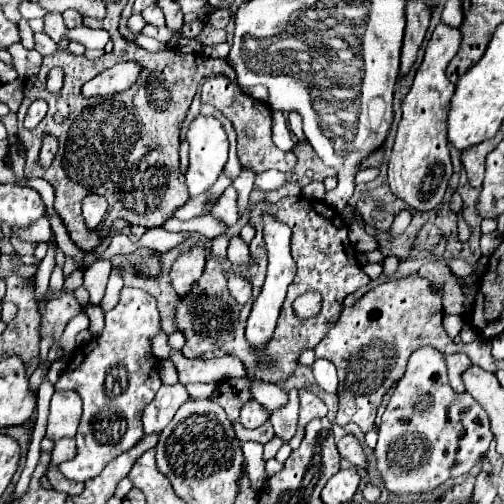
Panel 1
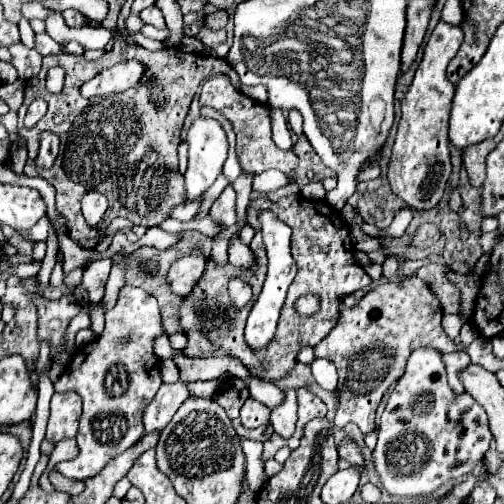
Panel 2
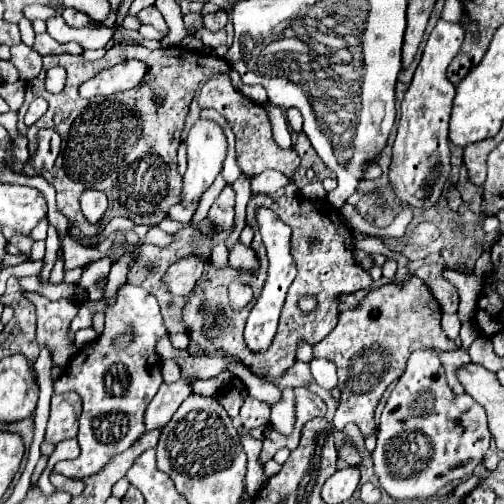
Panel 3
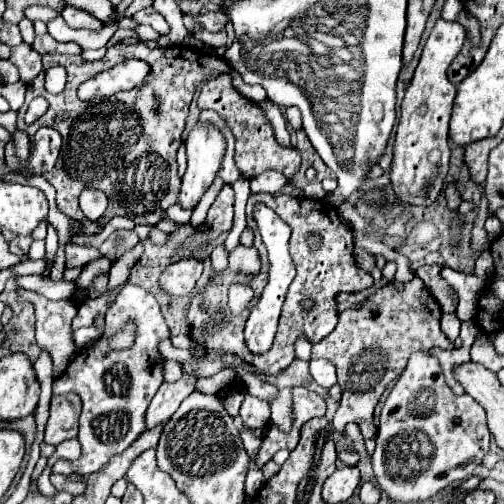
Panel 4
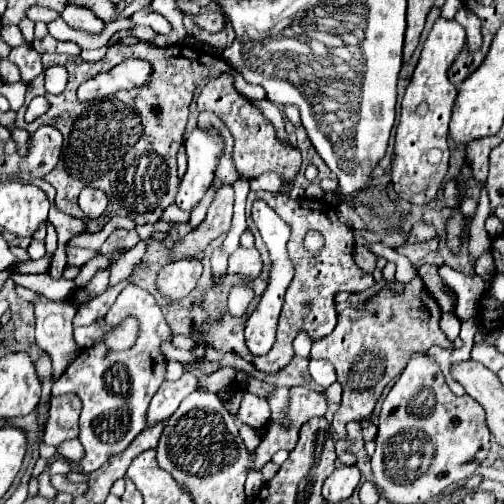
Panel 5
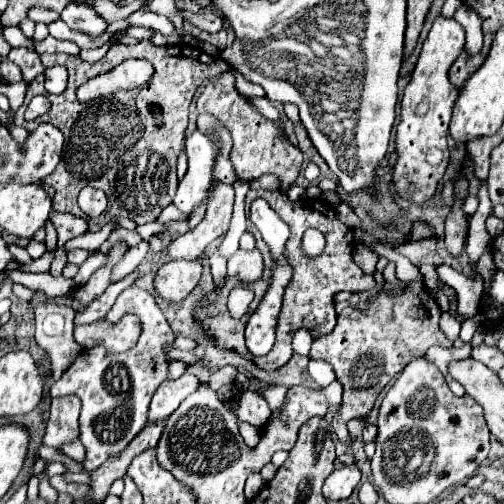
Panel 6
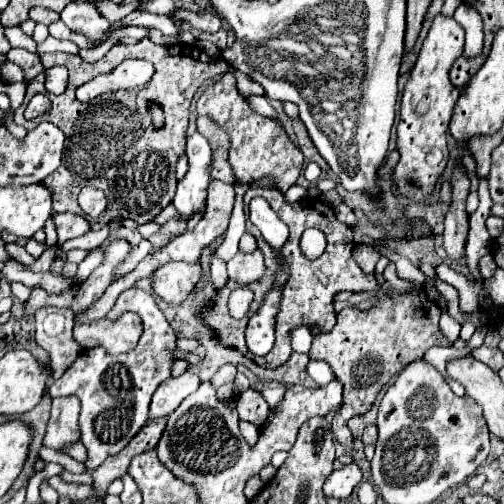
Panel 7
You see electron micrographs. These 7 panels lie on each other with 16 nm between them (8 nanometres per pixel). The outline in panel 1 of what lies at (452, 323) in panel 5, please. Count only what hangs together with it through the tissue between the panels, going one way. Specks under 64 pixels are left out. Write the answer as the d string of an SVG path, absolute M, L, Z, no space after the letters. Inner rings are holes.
M445 314L443 318L443 327L447 334L454 339L460 334L464 325L463 319L458 315Z

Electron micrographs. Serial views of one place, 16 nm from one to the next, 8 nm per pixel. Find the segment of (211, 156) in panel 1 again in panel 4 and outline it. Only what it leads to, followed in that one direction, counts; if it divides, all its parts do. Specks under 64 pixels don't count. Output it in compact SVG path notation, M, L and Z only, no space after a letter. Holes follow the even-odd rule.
M196 124L186 138L188 170L178 192L178 206L194 208L214 182L220 160L224 156L224 138L218 128Z

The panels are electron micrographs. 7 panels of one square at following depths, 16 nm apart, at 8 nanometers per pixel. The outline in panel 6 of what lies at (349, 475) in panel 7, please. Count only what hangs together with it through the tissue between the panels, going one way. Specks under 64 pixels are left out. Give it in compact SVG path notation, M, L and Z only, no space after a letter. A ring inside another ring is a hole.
M356 464L342 466L342 468L334 470L326 478L326 482L324 482L324 496L332 498L332 500L344 500L358 486L360 478L362 478L362 474L360 474L360 468Z

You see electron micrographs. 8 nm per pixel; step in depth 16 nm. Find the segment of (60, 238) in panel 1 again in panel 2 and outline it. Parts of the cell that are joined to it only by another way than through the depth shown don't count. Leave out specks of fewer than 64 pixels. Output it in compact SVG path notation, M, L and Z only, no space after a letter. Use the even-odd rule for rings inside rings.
M56 228L58 232L58 242L60 242L60 250L64 254L64 273L78 268L78 266L86 266L88 260L96 260L98 258L98 252L96 250L84 250L82 246L78 246L70 236L66 236L64 230Z

